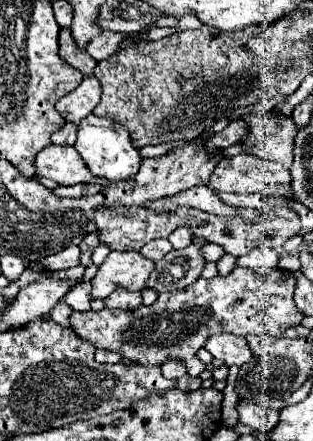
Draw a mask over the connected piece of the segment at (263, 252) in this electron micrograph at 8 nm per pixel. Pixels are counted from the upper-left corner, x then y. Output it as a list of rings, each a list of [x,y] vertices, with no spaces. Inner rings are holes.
[[[255,248],[249,254],[237,260],[237,266],[245,268],[275,268],[279,262],[279,254],[269,248]]]

